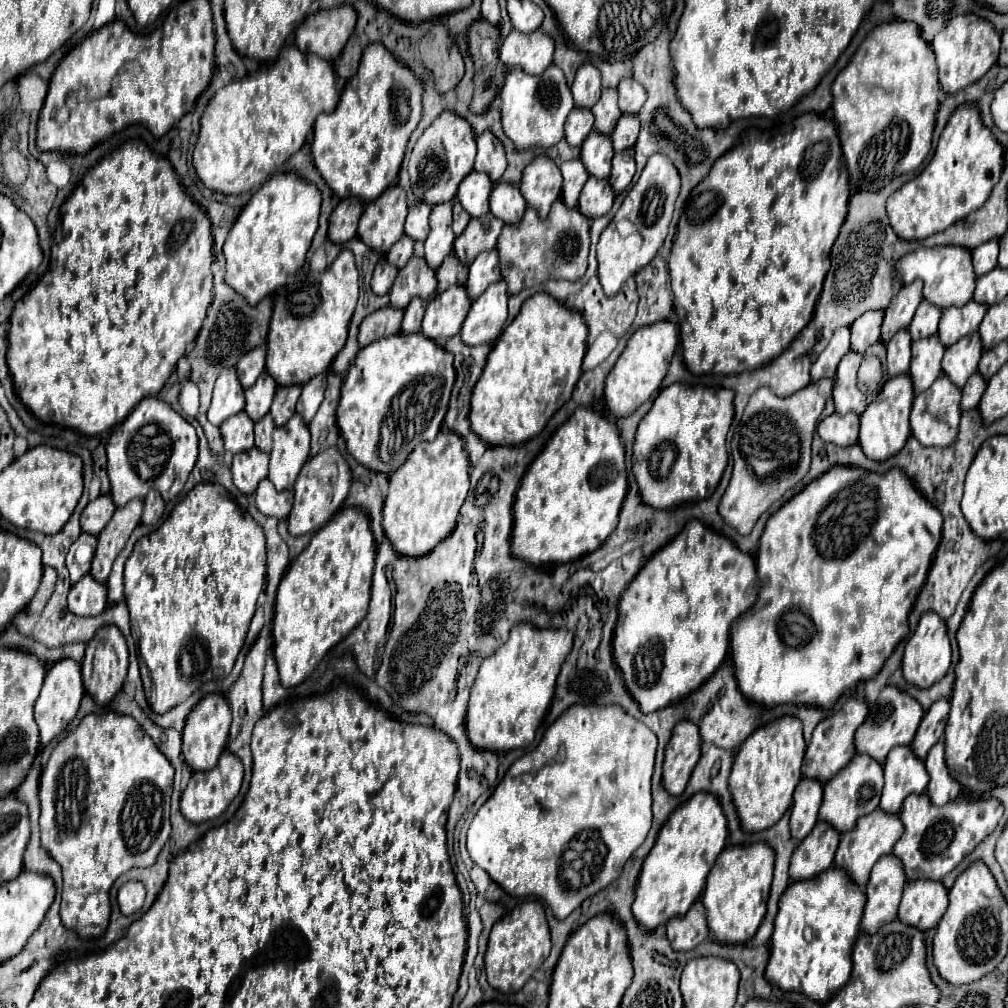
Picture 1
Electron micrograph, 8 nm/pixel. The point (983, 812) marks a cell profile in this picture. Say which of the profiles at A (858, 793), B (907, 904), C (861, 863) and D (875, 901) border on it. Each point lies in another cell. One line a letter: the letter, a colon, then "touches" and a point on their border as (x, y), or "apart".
A: apart
B: touches (924, 879)
C: touches (901, 835)
D: touches (901, 865)

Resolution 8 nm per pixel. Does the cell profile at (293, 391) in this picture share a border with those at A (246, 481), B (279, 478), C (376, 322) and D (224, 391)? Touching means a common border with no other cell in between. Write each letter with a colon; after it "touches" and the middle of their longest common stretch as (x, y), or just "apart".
A: apart
B: touches (285, 422)
C: apart
D: apart

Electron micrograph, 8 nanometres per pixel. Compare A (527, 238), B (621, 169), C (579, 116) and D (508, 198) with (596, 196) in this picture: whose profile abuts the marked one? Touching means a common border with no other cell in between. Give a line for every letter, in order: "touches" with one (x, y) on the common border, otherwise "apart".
A: touches (582, 214)
B: touches (610, 186)
C: apart
D: apart

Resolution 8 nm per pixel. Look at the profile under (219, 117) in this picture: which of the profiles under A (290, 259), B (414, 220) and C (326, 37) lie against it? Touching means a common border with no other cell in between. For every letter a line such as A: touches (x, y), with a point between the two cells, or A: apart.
A: touches (265, 180)
B: apart
C: touches (310, 53)

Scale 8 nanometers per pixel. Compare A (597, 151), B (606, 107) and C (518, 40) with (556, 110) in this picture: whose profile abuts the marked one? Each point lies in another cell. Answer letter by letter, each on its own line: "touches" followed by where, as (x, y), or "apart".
A: apart
B: apart
C: touches (528, 72)

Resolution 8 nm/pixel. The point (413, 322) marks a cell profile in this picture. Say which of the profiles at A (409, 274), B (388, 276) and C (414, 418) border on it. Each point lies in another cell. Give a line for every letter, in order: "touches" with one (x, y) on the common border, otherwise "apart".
A: touches (413, 297)
B: apart
C: touches (409, 334)

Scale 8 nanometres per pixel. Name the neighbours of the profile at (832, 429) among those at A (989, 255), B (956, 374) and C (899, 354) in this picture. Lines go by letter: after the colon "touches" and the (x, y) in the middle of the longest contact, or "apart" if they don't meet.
A: apart
B: apart
C: apart

